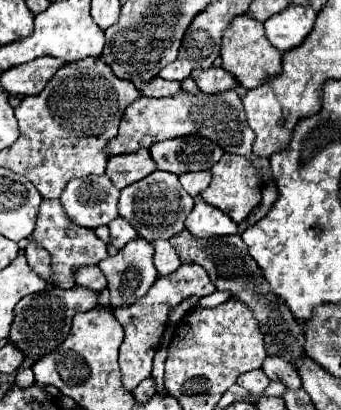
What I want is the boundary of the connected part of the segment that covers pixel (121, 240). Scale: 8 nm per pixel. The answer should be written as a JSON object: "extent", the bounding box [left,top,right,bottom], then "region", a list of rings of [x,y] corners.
{"extent":[109,217,137,249],"region":[[[117,217],[115,221],[111,221],[109,229],[111,229],[111,241],[109,243],[117,249],[123,249],[129,241],[133,241],[137,237],[137,231],[123,217]]]}

